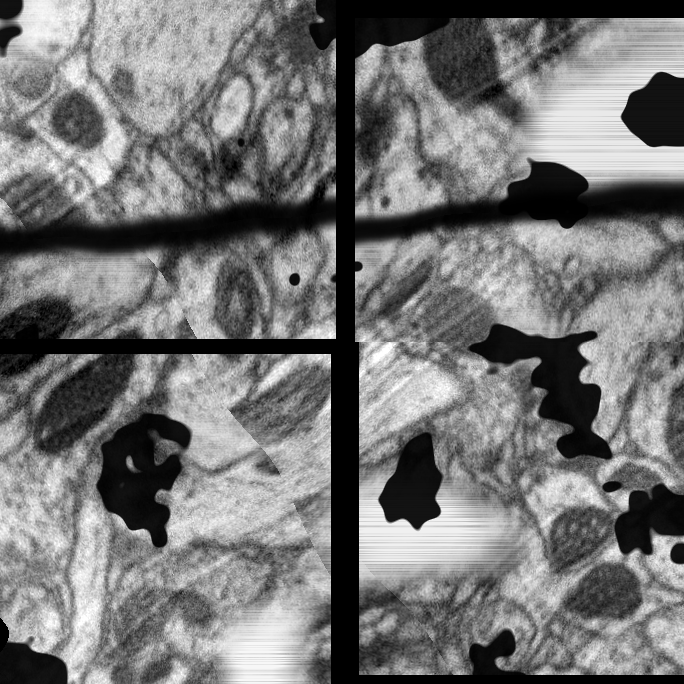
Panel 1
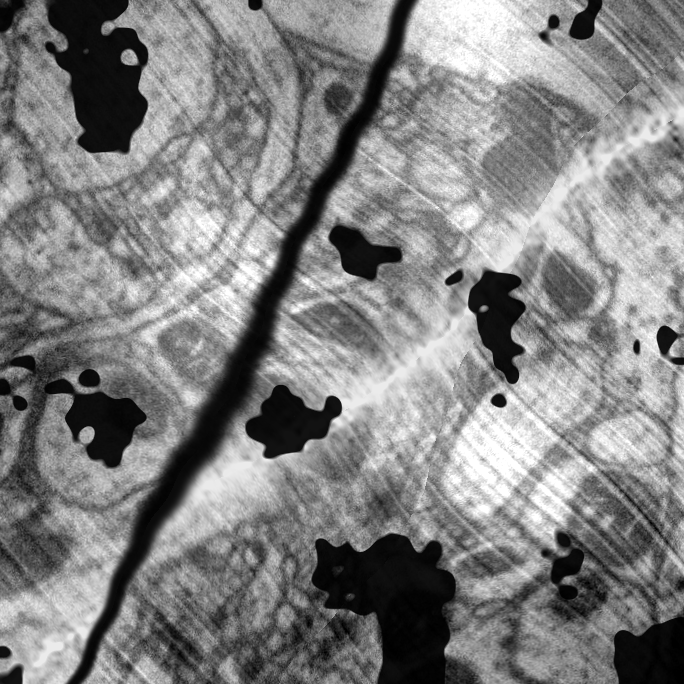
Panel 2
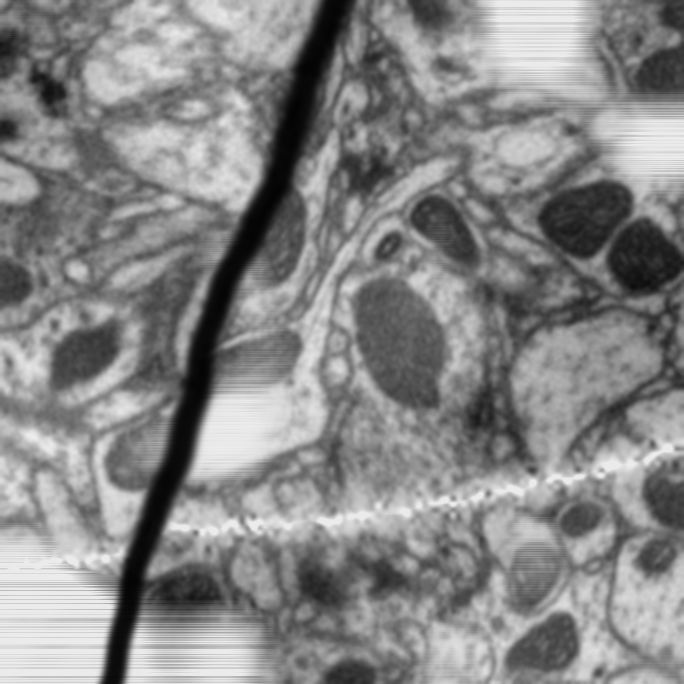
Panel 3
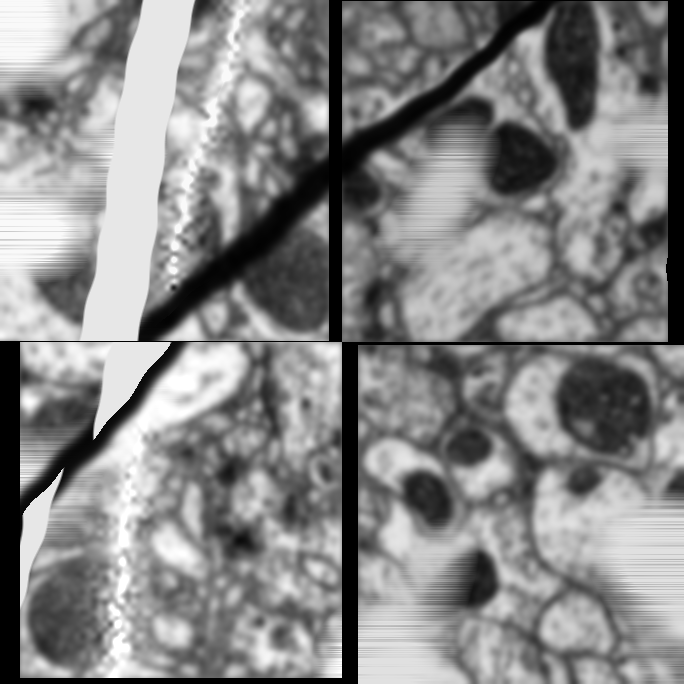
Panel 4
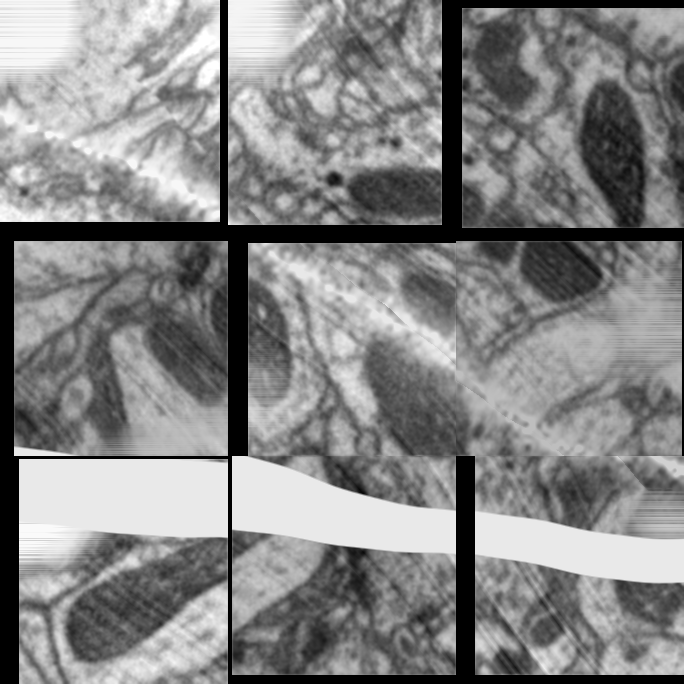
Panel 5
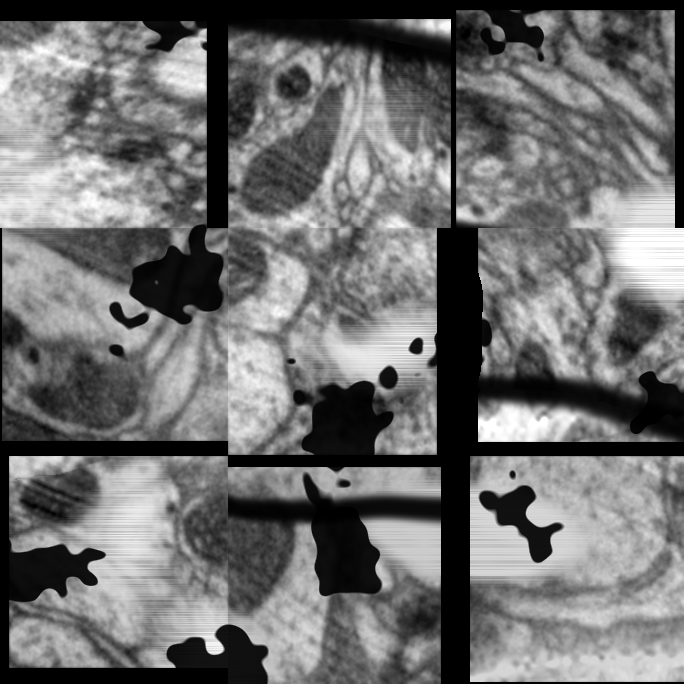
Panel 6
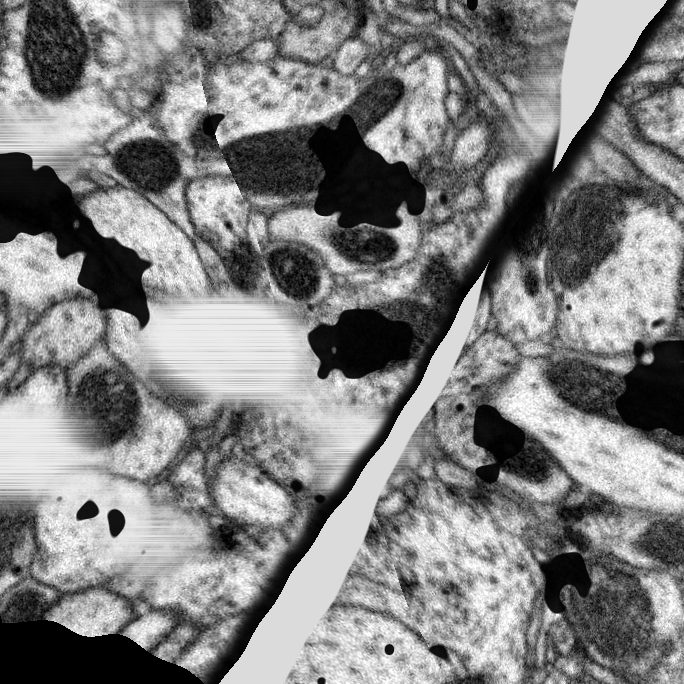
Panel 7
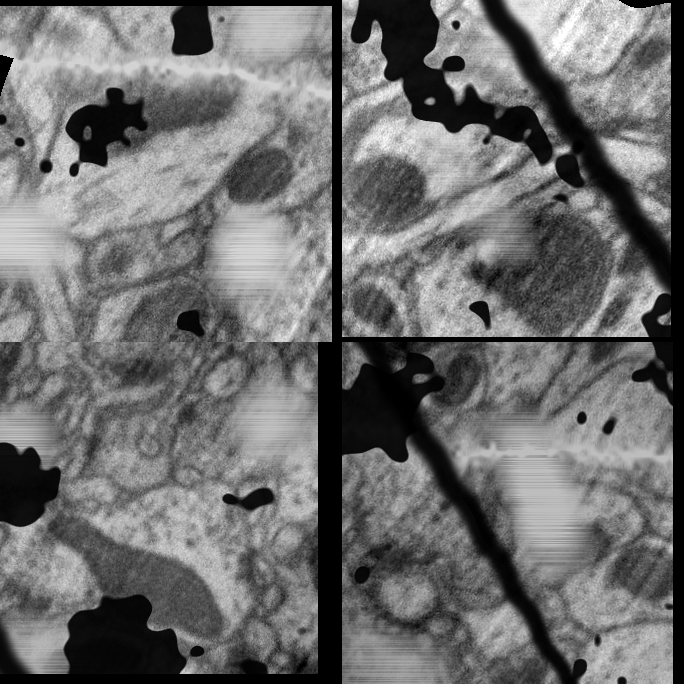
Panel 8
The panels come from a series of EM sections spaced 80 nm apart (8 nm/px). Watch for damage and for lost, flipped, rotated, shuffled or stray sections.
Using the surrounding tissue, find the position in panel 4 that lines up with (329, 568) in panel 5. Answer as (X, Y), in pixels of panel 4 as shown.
(237, 383)

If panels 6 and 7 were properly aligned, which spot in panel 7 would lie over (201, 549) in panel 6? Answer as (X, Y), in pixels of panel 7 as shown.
(286, 281)

